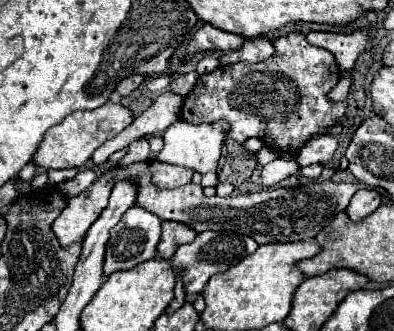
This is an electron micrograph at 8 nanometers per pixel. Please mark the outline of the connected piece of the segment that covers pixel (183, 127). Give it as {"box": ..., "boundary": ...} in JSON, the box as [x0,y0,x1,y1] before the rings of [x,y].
{"box":[157,119,229,188],"boundary":[[[183,119],[175,121],[165,133],[163,133],[163,149],[159,151],[157,159],[163,163],[171,163],[171,165],[181,165],[181,167],[189,167],[193,171],[199,171],[202,175],[201,185],[203,188],[216,187],[219,183],[219,171],[217,171],[217,161],[221,157],[221,143],[227,139],[227,131],[229,125],[227,123],[201,123],[201,125],[193,125],[187,123]]]}

